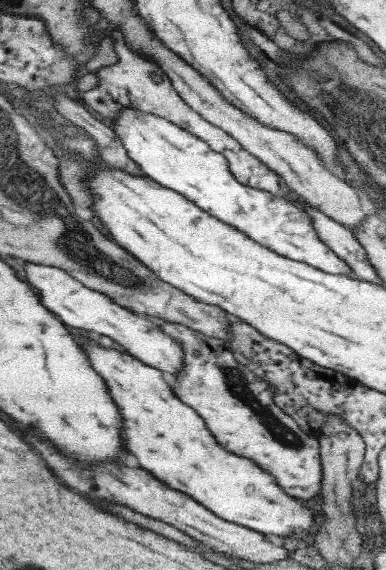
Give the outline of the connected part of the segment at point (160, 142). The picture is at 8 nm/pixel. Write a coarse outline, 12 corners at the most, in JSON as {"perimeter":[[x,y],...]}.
{"perimeter":[[132,108],[108,124],[159,185],[277,254],[358,278],[300,202]]}

